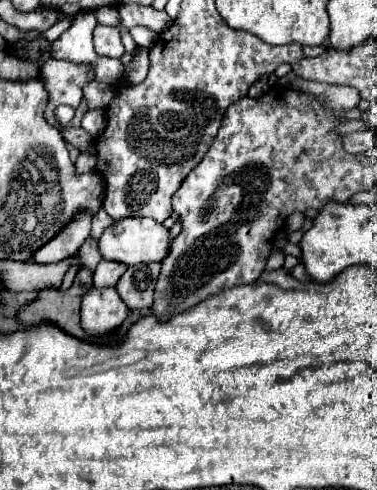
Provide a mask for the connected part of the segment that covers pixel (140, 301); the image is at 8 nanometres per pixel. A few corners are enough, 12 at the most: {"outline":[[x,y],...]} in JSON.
{"outline":[[161,263],[129,267],[117,291],[129,309],[149,309]]}

